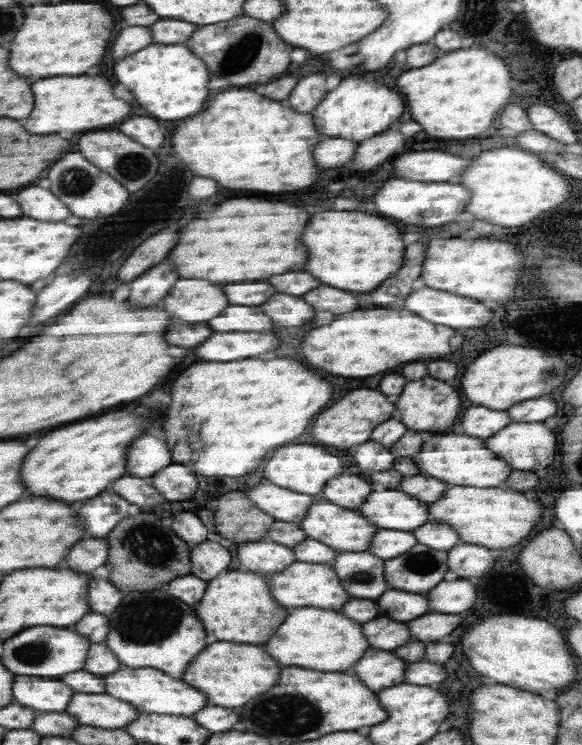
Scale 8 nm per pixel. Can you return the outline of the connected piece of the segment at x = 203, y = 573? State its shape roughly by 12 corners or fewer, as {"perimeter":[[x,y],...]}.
{"perimeter":[[206,540],[192,548],[192,574],[216,578],[230,564],[230,552]]}

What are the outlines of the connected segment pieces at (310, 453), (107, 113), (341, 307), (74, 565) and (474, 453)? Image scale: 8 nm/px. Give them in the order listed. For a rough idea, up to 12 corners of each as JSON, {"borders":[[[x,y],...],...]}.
{"borders":[[[288,444],[264,462],[280,488],[316,496],[342,474],[322,446]],[[102,76],[38,80],[32,134],[122,122],[130,104]],[[320,286],[302,296],[316,312],[356,310],[358,294]],[[84,538],[68,552],[66,566],[90,574],[106,564],[107,541]],[[442,434],[412,458],[452,486],[496,488],[512,466],[487,440]]]}

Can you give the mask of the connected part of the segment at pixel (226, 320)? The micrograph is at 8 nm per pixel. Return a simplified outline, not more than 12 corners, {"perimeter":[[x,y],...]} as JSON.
{"perimeter":[[228,306],[214,332],[266,332],[272,322],[258,306]]}

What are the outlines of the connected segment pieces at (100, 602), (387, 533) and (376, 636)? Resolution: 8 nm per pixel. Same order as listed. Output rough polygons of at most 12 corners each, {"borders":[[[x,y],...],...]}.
{"borders":[[[108,579],[88,582],[88,604],[104,615],[116,611],[125,593]],[[381,528],[367,551],[386,561],[418,543],[410,532]],[[391,618],[364,624],[368,644],[394,651],[412,639],[406,624]]]}

